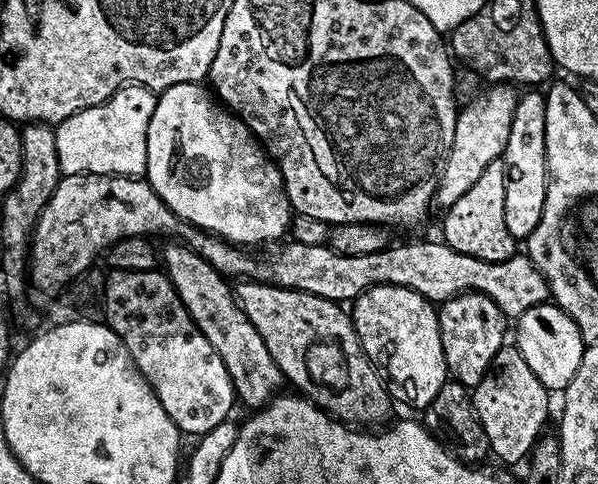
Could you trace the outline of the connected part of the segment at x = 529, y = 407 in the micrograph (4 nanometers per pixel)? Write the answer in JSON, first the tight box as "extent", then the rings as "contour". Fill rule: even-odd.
{"extent":[471,345,549,463],"contour":[[[504,345],[493,357],[491,368],[473,389],[471,400],[477,417],[489,437],[491,455],[503,463],[519,463],[530,456],[536,439],[544,434],[543,422],[547,419],[549,392],[541,385],[537,373],[529,369],[525,357],[521,357],[518,346]]]}

